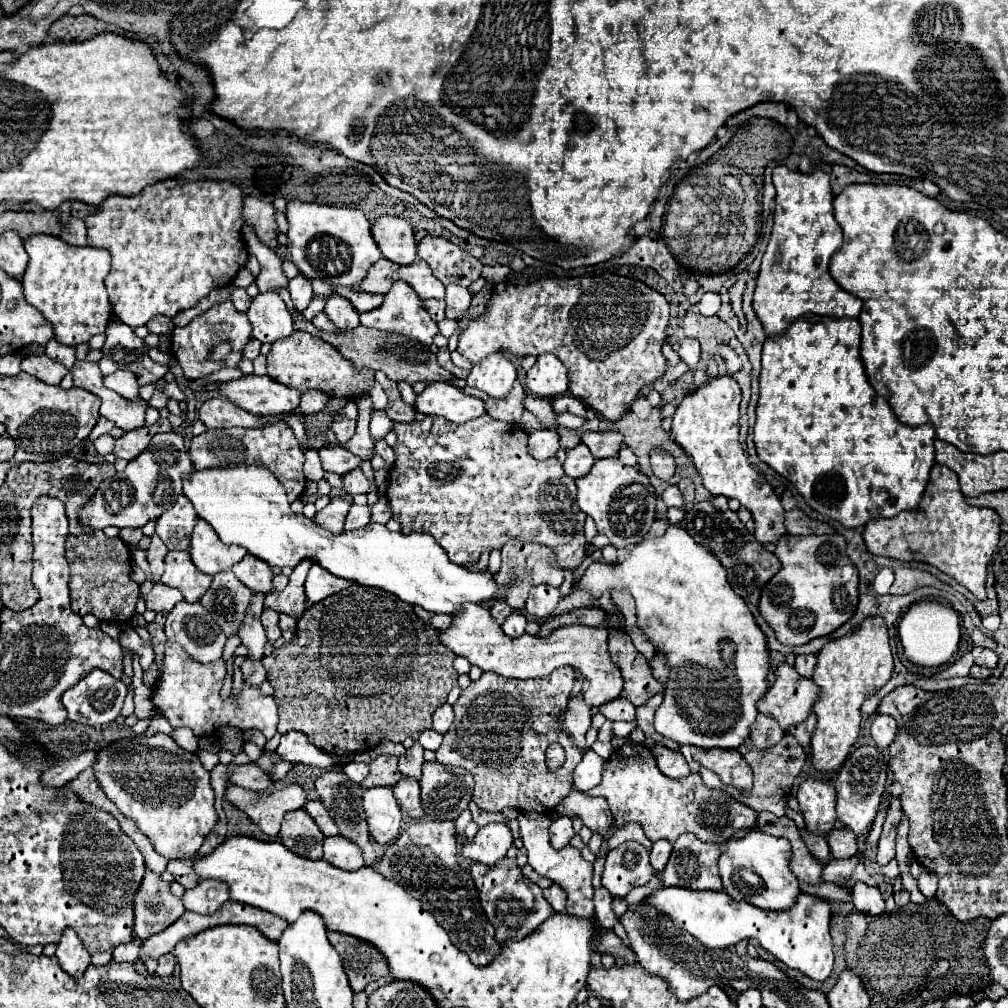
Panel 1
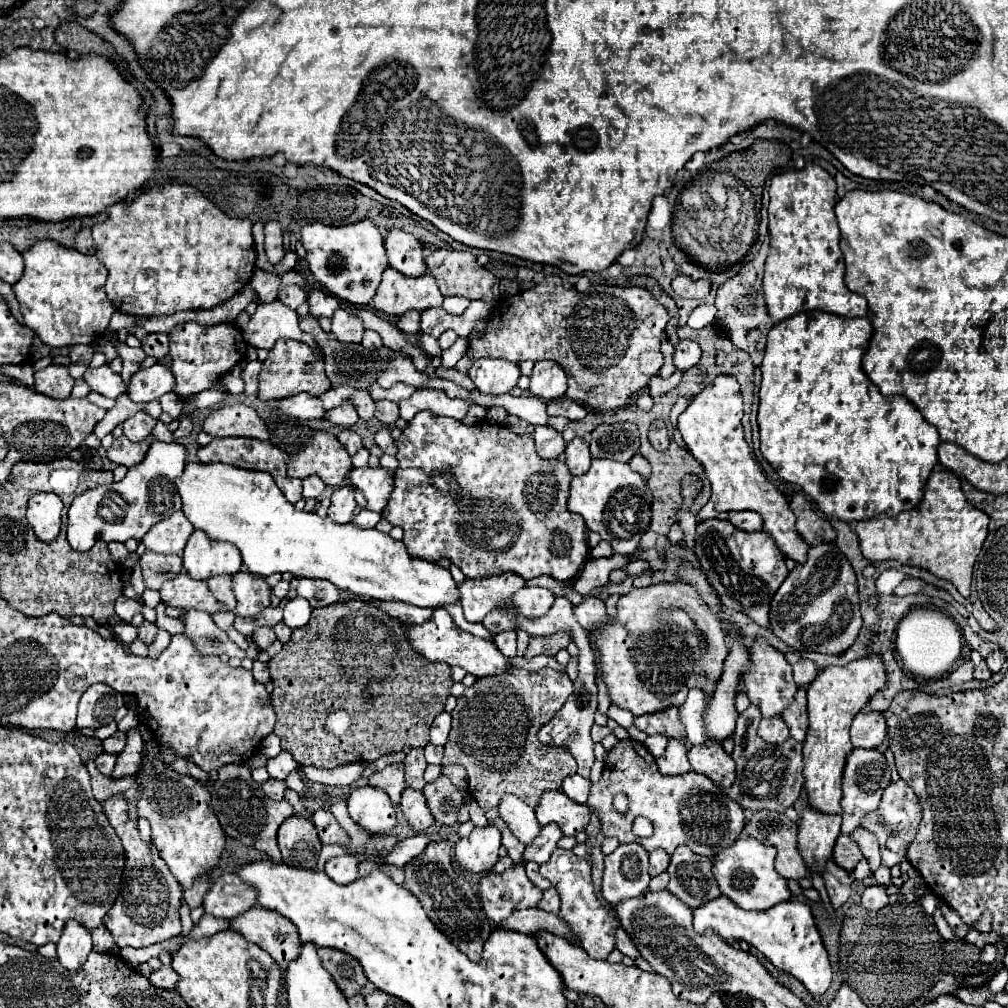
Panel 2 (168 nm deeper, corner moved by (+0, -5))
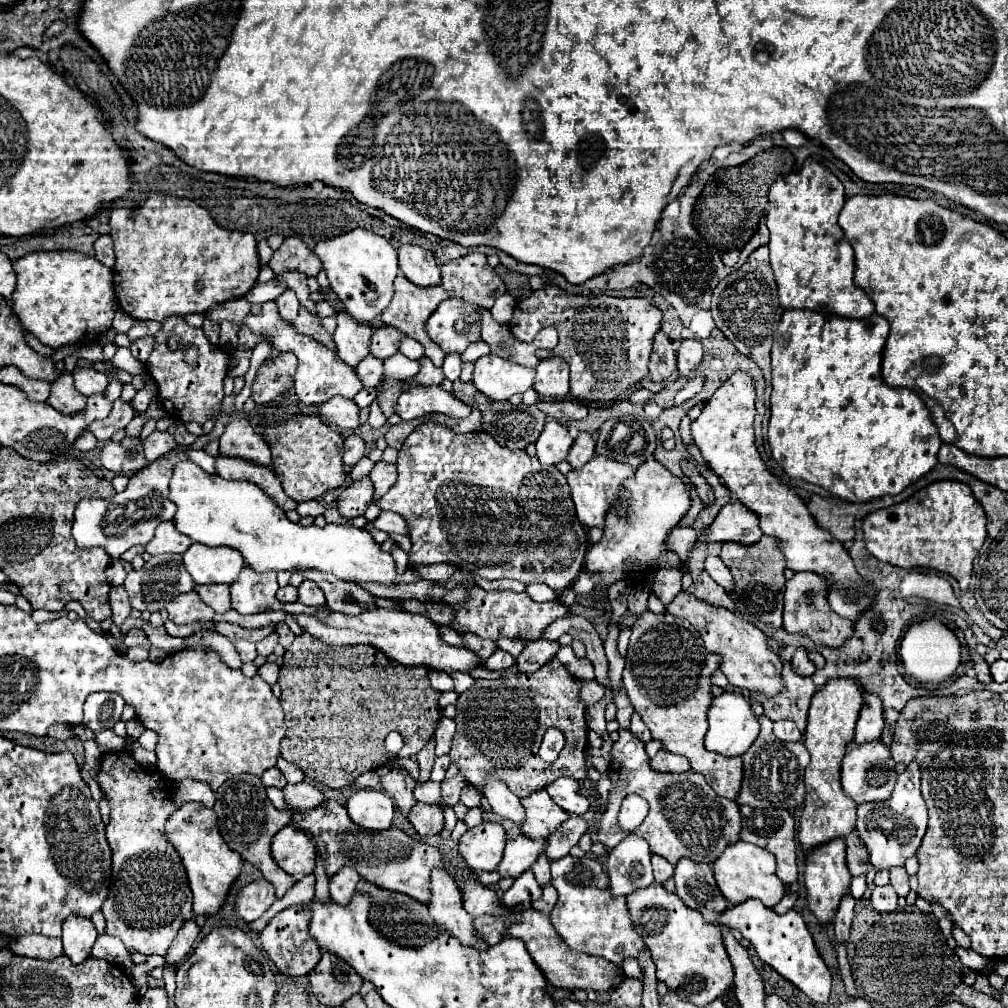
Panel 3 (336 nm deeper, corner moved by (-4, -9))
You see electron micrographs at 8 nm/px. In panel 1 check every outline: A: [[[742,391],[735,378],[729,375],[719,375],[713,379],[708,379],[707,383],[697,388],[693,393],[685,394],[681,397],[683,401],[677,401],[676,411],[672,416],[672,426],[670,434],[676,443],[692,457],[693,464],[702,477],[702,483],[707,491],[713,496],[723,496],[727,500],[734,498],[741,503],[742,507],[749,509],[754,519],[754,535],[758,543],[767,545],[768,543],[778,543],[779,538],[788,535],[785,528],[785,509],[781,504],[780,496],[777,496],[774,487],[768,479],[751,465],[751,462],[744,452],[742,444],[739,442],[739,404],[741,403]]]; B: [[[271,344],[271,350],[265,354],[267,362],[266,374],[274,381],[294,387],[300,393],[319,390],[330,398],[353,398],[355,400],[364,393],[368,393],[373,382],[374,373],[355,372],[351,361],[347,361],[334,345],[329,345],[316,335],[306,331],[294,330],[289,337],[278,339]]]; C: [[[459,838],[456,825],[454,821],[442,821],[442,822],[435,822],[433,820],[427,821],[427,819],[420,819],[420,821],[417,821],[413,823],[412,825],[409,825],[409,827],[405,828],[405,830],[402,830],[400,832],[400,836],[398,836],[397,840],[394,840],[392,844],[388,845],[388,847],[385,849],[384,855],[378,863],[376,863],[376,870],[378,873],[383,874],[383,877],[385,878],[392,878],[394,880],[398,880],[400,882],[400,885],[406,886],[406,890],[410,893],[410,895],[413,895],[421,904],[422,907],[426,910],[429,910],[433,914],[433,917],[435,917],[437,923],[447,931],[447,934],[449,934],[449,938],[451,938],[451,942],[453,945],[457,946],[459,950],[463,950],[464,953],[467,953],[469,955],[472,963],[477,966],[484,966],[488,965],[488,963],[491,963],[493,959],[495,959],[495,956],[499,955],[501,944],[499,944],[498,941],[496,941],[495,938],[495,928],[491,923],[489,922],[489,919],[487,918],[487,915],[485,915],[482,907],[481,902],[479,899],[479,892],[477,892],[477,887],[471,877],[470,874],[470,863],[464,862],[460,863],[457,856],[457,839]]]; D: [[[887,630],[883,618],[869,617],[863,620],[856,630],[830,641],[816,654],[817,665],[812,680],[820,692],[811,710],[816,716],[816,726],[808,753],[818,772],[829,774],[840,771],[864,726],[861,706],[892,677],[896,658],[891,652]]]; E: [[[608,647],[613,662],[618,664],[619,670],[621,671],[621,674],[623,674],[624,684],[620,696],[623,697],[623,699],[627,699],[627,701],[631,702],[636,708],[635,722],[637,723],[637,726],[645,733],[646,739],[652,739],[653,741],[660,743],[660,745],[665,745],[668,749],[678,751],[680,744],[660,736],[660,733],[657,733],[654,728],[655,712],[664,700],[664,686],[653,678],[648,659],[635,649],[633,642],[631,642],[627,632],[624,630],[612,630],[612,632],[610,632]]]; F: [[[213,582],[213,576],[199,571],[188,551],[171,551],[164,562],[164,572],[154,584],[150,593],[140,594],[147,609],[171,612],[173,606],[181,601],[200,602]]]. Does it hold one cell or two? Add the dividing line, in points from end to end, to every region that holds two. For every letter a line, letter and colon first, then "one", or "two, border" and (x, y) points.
A: one
B: one
C: one
D: one
E: two, border (663, 692), (658, 692), (636, 708)
F: two, border (159, 581), (176, 588), (184, 599)

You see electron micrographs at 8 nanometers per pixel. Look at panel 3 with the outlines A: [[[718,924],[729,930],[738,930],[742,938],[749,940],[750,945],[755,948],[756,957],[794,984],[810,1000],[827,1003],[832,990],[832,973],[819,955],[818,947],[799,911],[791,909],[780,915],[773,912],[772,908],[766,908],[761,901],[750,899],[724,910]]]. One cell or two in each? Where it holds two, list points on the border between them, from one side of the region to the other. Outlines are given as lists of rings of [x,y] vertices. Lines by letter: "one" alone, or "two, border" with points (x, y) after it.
A: one

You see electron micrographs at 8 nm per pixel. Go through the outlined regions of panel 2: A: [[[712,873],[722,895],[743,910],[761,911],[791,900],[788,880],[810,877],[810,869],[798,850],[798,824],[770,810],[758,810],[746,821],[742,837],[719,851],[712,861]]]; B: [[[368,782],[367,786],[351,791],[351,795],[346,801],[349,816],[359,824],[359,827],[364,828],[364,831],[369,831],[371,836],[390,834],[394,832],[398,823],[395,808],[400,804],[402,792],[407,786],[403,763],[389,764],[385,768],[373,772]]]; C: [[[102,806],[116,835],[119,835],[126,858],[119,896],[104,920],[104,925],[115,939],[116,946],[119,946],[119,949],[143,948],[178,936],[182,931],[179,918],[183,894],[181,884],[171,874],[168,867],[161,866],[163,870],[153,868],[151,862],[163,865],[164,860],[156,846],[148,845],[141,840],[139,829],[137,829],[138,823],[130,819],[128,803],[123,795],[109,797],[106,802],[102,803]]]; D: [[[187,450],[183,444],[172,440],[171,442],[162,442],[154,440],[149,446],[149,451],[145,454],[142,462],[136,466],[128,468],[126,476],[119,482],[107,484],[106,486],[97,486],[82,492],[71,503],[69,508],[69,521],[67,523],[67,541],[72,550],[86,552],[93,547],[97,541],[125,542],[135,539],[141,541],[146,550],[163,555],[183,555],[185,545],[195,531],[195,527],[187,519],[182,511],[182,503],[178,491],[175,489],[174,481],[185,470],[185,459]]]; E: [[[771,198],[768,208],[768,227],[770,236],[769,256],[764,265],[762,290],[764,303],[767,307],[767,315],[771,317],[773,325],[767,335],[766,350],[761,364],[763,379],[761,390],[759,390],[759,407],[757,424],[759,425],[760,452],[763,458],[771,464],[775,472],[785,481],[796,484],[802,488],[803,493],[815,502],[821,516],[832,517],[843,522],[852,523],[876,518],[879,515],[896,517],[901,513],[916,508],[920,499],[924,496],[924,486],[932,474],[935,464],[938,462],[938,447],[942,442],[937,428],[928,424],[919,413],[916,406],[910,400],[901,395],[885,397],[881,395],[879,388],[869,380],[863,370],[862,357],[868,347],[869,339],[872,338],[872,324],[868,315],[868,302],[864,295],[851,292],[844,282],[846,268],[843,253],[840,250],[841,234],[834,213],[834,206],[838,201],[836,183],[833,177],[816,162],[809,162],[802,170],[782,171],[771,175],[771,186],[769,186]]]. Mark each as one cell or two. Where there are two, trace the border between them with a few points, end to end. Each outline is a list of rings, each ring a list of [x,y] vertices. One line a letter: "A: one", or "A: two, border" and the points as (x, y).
A: two, border (743, 836), (752, 836), (763, 844), (773, 846), (776, 849), (774, 867), (787, 880)
B: two, border (368, 785), (382, 789), (396, 805)
C: one
D: two, border (181, 510), (178, 509), (157, 521), (144, 534), (141, 540)
E: two, border (866, 316), (844, 317), (810, 309), (799, 311), (773, 324)

